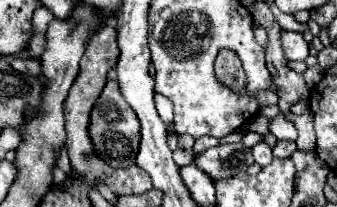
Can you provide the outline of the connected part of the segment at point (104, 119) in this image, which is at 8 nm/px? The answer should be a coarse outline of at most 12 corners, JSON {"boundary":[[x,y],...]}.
{"boundary":[[116,80],[90,112],[88,134],[108,166],[128,168],[140,122]]}

